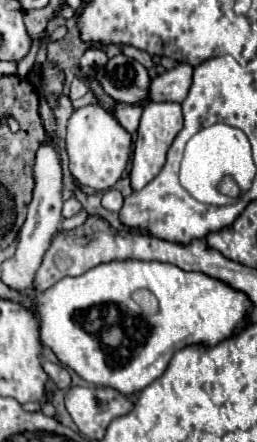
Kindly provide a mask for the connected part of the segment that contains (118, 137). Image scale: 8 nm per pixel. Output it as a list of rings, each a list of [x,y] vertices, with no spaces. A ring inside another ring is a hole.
[[[89,104],[73,112],[67,124],[65,142],[71,174],[79,180],[79,184],[93,190],[107,190],[121,178],[133,146],[129,132],[125,132],[121,124],[99,104]]]

